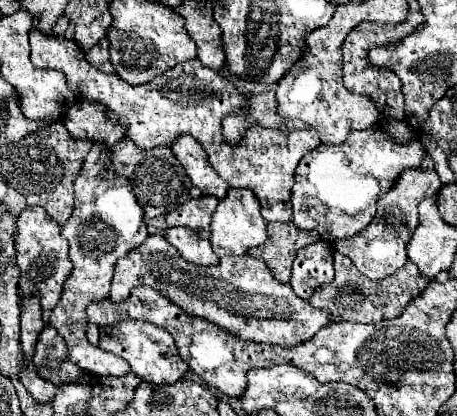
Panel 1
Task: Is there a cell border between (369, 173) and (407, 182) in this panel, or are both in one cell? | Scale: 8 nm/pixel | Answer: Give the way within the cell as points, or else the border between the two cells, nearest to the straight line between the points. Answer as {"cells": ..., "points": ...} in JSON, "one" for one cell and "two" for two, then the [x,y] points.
{"cells":"two","points":[[376,216],[380,197],[388,193],[390,189],[393,189],[393,186],[396,186],[397,178],[406,169],[421,169]]}

